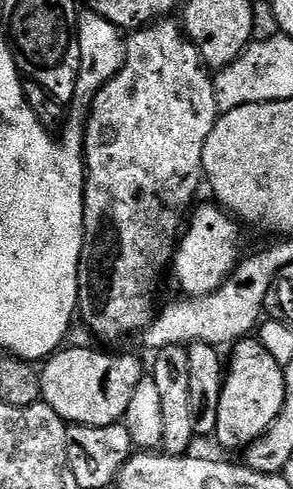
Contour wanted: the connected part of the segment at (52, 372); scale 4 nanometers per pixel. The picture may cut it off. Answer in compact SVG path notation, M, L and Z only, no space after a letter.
M71 346L59 349L45 359L41 367L42 396L41 401L56 412L63 422L76 426L111 426L122 422L128 412L128 403L132 401L132 392L136 392L136 384L144 377L142 362L130 354L105 354L99 348L88 346Z

